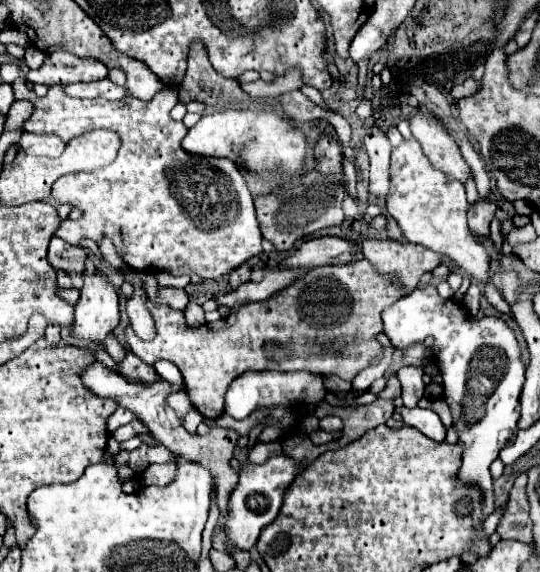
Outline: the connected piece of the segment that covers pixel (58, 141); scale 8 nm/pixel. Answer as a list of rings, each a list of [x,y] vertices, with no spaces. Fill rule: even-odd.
[[[23,133],[21,147],[29,155],[45,155],[45,157],[59,157],[65,149],[65,143],[59,135],[35,135],[35,133]]]

